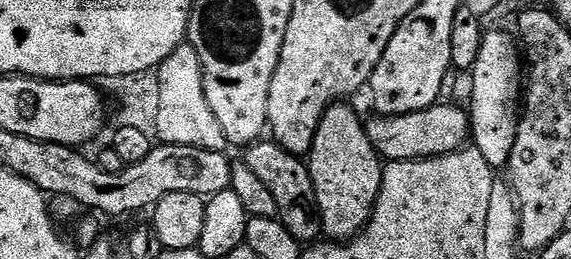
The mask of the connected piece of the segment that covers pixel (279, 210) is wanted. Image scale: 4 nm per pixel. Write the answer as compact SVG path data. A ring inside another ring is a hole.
M270 138L251 144L245 149L244 162L248 170L252 170L252 174L256 174L260 182L264 182L264 186L268 188L268 194L272 194L277 219L282 221L288 234L292 234L292 238L300 242L317 241L322 236L322 219L318 216L318 203L309 167L299 157L283 152Z

